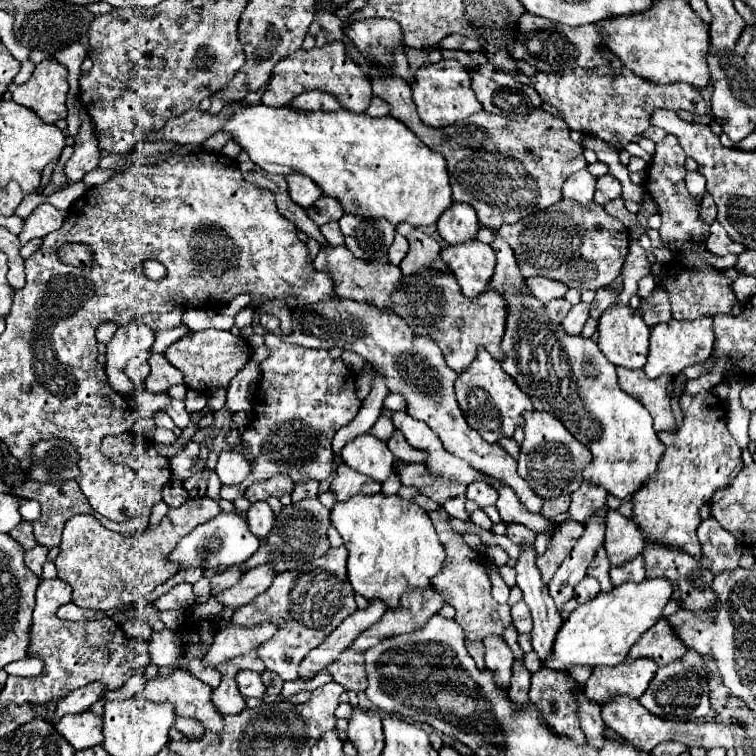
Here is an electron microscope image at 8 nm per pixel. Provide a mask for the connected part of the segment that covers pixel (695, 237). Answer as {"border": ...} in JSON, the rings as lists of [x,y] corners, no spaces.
{"border":[[[666,136],[657,142],[653,159],[650,164],[650,182],[647,192],[654,202],[660,206],[662,224],[660,238],[664,244],[672,246],[674,258],[670,264],[662,264],[662,274],[658,286],[668,292],[668,300],[672,306],[672,316],[676,320],[694,320],[698,316],[714,316],[714,314],[730,314],[734,306],[738,306],[738,298],[732,290],[732,280],[724,274],[726,270],[716,270],[710,266],[696,248],[706,250],[706,238],[710,236],[710,224],[706,224],[700,216],[700,204],[688,192],[684,184],[686,176],[686,156],[674,136]]]}

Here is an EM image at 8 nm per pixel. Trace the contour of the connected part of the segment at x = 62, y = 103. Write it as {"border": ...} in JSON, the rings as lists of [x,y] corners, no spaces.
{"border":[[[56,58],[36,64],[34,74],[24,84],[10,84],[8,90],[16,104],[32,108],[44,122],[54,124],[58,118],[66,118],[66,92],[68,92],[68,68]]]}

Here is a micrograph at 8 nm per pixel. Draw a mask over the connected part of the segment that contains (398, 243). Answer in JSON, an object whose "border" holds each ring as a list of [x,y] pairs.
{"border":[[[396,234],[394,244],[392,244],[392,246],[390,246],[390,250],[388,250],[388,264],[398,266],[398,264],[402,262],[402,258],[406,256],[406,252],[408,252],[408,240],[406,240],[404,236]]]}

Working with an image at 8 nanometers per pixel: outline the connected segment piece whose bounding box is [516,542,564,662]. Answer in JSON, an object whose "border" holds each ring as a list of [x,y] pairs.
{"border":[[[522,542],[520,544],[520,558],[518,558],[518,564],[516,564],[516,572],[518,572],[518,586],[524,592],[524,602],[528,604],[532,620],[534,620],[532,646],[534,646],[534,652],[544,662],[552,654],[552,644],[556,640],[556,632],[560,630],[564,620],[562,620],[560,612],[556,610],[550,594],[548,594],[548,586],[540,580],[540,570],[536,566],[536,546],[534,546],[534,542]]]}

